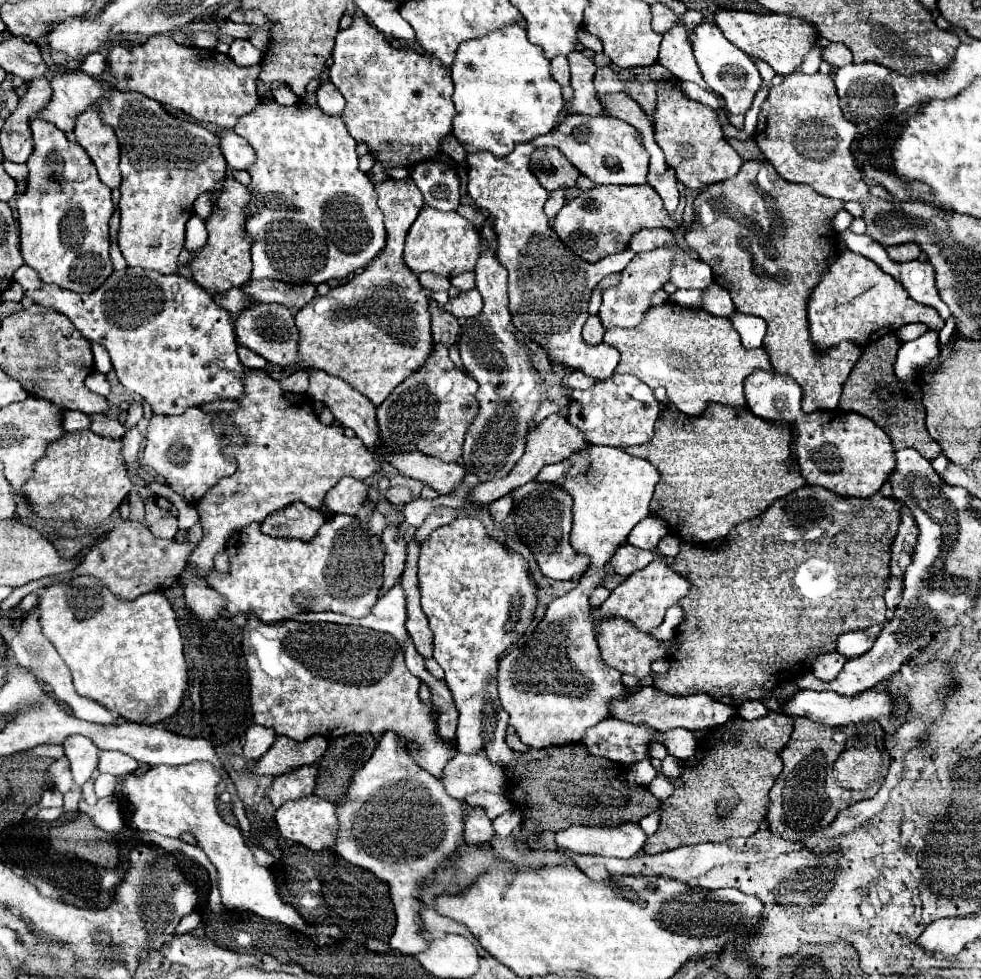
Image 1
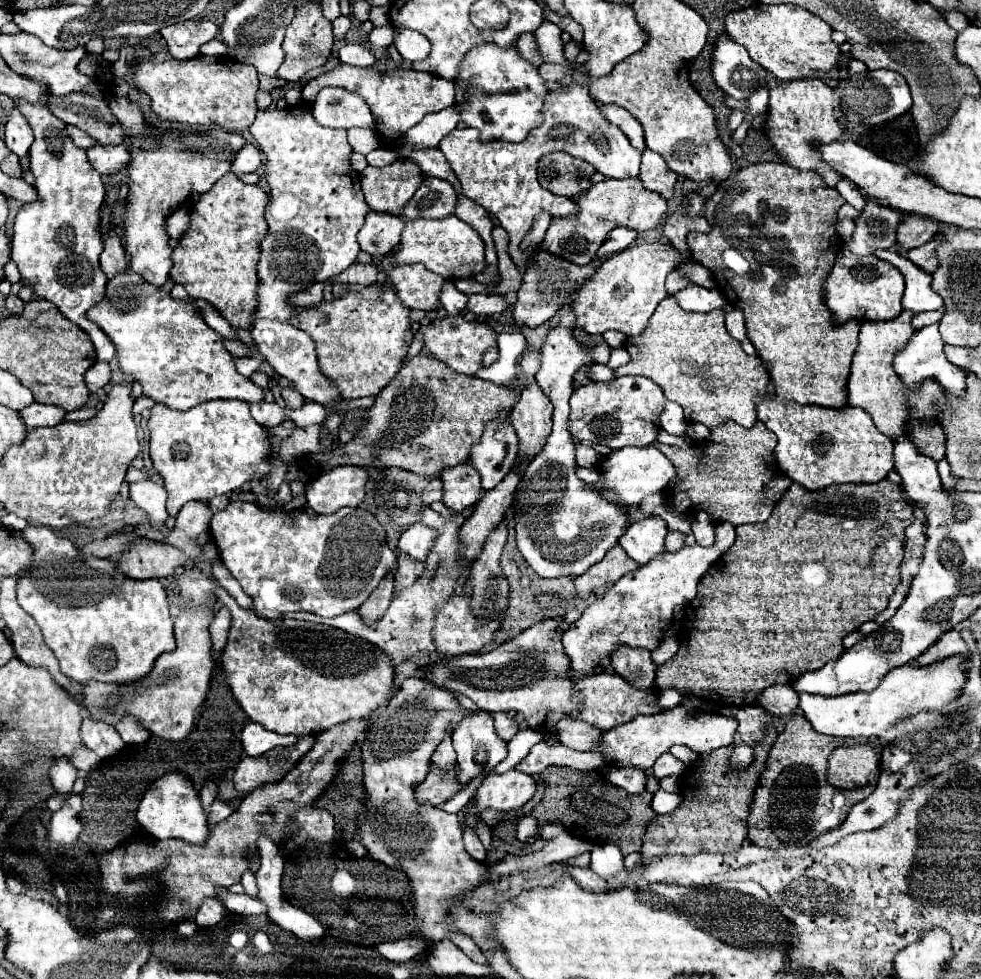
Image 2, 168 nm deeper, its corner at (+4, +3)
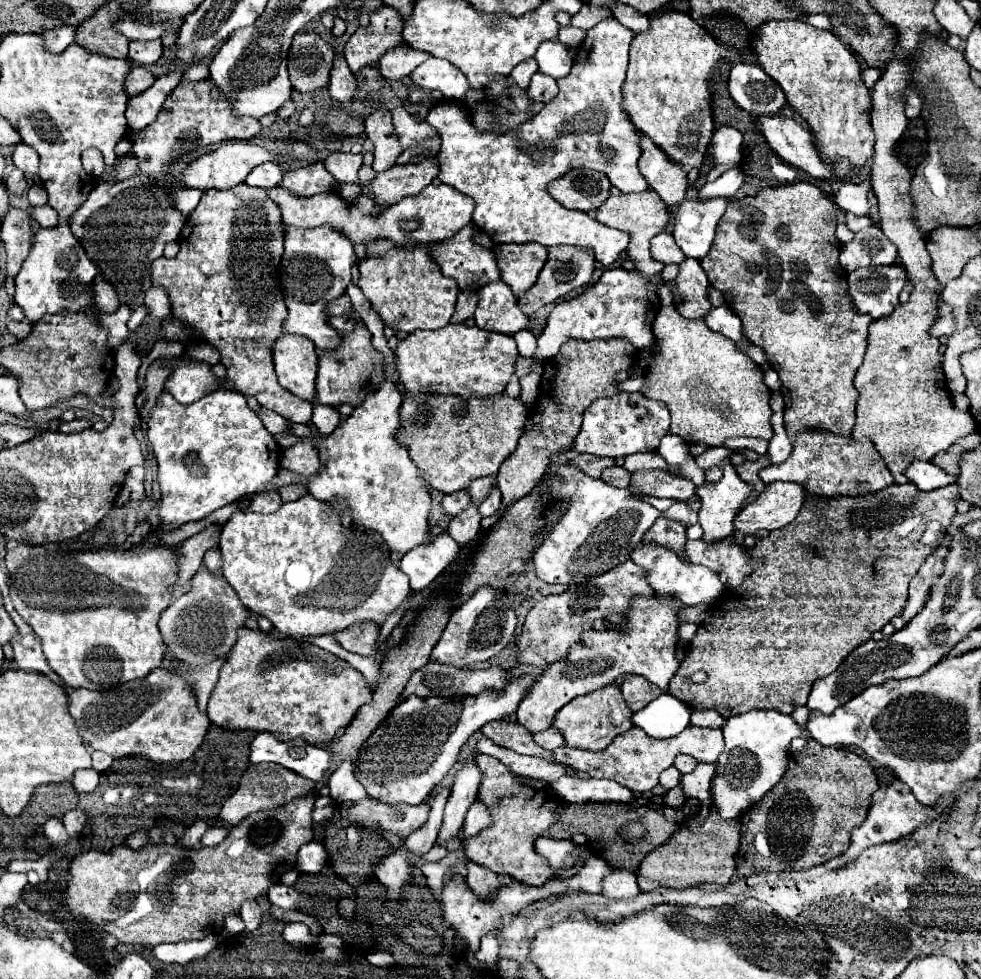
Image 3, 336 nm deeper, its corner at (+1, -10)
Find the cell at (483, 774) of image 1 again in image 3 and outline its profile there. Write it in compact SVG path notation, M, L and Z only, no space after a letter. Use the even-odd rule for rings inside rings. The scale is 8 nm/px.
M368 799L368 801L358 801L350 809L350 815L358 825L366 829L390 831L408 837L426 823L428 811L430 805L426 801L420 805L404 805L404 803L384 805L376 799Z

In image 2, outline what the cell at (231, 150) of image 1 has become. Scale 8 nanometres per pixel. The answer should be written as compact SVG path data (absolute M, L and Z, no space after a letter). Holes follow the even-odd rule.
M249 144L245 148L241 148L241 154L237 154L233 166L231 166L231 172L233 174L247 174L247 172L257 172L261 166L263 166L263 152L255 146L255 144Z

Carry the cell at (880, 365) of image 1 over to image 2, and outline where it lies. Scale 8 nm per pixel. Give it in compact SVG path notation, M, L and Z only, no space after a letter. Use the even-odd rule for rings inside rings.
M915 422L909 424L907 434L911 442L933 460L945 458L945 432L937 422Z

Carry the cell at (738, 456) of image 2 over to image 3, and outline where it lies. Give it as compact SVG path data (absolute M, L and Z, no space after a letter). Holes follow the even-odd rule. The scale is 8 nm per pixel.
M766 453L766 455L760 455L756 461L744 461L744 463L740 463L740 477L742 477L746 483L752 483L752 487L754 487L752 495L748 497L750 503L752 503L752 501L764 491L764 487L766 487L764 481L758 477L758 471L764 469L766 465L770 465L768 453Z

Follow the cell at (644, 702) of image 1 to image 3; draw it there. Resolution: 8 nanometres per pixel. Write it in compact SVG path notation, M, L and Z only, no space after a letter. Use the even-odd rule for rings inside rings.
M608 685L598 691L588 693L584 697L572 699L572 703L564 705L556 713L556 719L552 725L562 731L568 747L578 747L578 749L588 749L588 751L606 749L614 741L614 737L618 737L620 733L626 733L628 729L634 727L632 709L626 705L626 701L616 685Z

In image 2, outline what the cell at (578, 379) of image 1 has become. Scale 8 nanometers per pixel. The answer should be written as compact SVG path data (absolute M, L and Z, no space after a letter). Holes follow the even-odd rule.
M593 364L591 370L589 370L589 376L591 376L591 380L613 380L615 378L615 372L609 366Z

